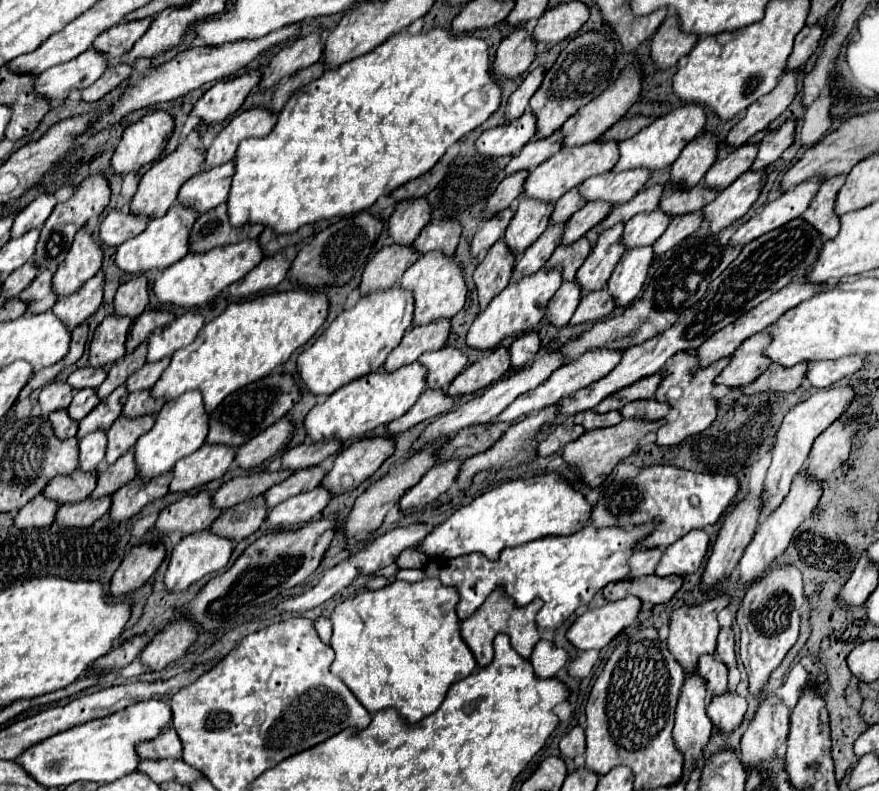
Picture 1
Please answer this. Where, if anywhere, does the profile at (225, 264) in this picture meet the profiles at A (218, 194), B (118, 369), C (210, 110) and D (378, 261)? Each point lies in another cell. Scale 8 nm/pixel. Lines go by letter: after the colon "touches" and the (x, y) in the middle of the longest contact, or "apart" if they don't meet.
A: apart
B: apart
C: apart
D: apart

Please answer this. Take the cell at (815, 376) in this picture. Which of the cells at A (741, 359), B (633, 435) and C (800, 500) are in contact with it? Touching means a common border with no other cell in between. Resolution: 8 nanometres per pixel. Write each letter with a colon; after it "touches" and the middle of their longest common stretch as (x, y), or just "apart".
A: apart
B: apart
C: apart

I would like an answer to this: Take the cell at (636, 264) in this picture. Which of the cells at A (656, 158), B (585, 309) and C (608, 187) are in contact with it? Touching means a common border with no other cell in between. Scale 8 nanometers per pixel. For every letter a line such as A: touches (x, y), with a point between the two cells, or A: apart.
A: apart
B: touches (612, 297)
C: apart

